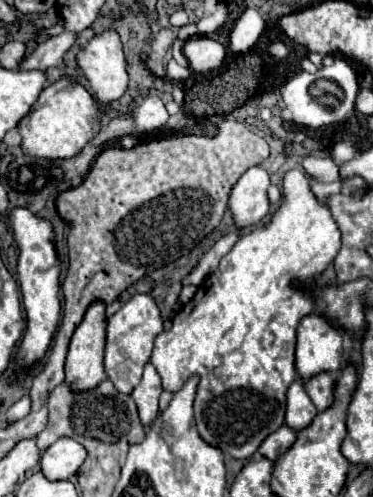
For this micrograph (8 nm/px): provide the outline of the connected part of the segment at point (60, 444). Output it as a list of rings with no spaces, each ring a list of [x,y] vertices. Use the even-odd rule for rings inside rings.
[[[62,437],[42,453],[40,467],[50,481],[62,481],[78,473],[86,457],[88,451],[84,445],[80,445],[70,437]]]

